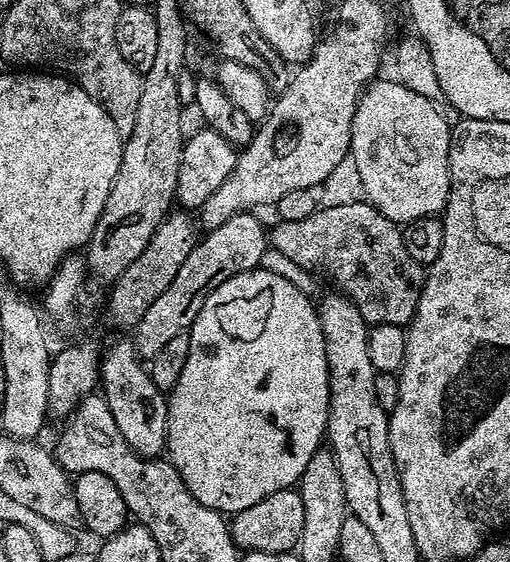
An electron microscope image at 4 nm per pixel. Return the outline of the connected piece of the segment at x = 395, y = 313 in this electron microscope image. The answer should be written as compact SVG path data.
M365 199L346 201L343 205L315 208L308 219L292 219L270 225L269 248L288 255L292 263L311 271L326 268L339 285L341 296L353 301L367 326L392 323L409 326L414 308L422 294L423 266L404 247L399 222L388 219Z

